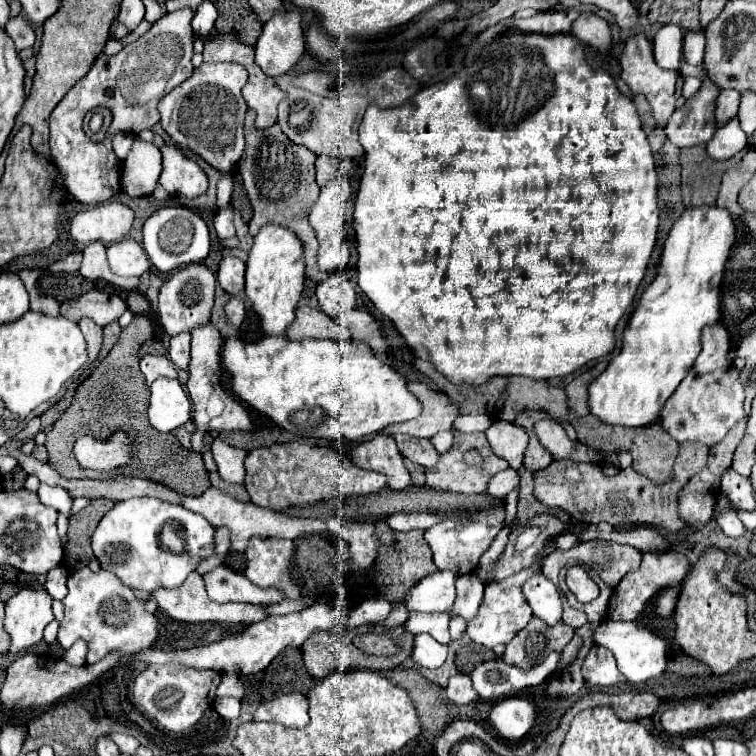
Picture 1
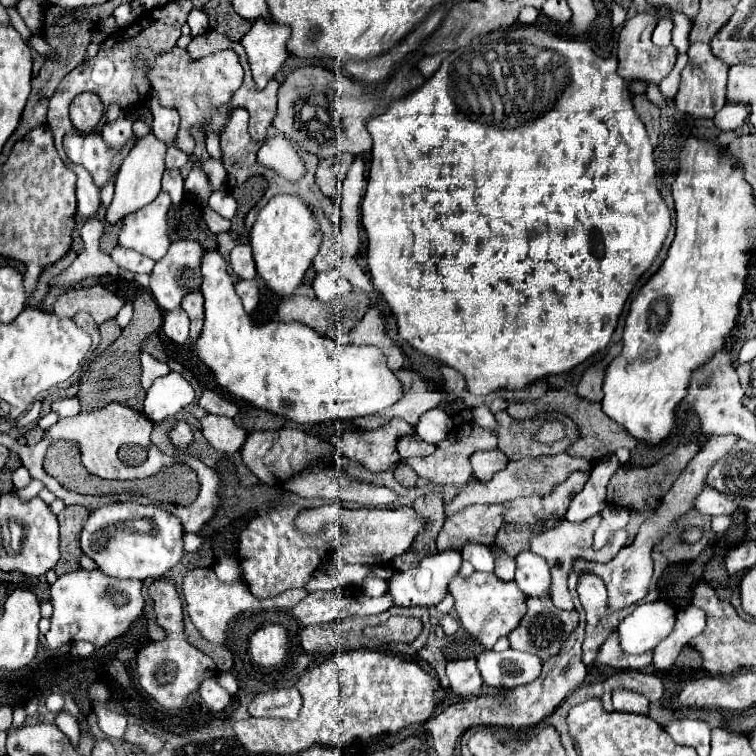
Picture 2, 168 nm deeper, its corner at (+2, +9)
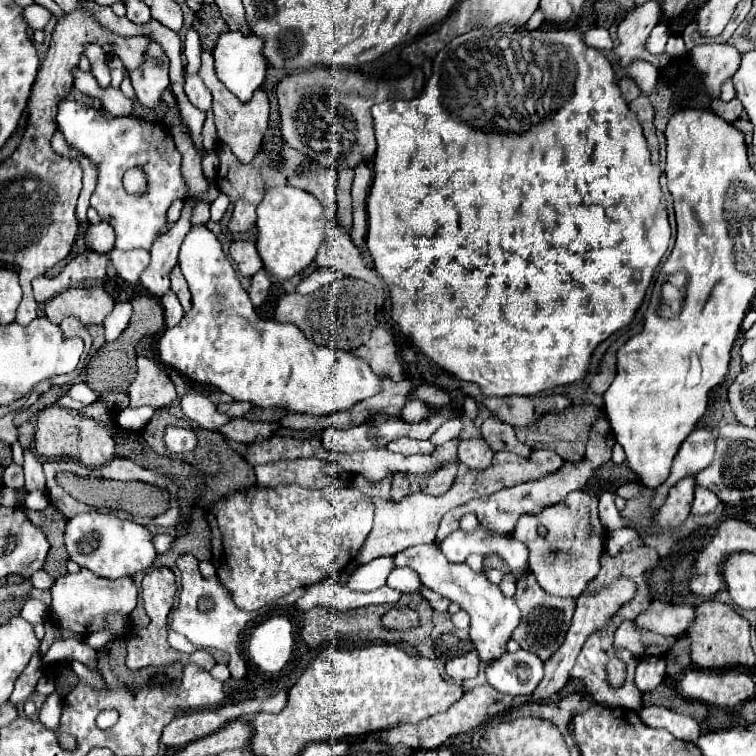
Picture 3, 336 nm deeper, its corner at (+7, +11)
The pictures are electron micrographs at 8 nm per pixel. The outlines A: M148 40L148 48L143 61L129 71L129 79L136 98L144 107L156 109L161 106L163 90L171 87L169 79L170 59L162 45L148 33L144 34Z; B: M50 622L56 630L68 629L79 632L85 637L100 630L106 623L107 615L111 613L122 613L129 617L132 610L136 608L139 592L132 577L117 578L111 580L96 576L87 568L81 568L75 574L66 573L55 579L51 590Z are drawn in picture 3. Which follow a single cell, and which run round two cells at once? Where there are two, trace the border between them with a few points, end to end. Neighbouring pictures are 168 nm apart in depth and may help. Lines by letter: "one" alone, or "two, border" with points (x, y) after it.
A: one
B: one

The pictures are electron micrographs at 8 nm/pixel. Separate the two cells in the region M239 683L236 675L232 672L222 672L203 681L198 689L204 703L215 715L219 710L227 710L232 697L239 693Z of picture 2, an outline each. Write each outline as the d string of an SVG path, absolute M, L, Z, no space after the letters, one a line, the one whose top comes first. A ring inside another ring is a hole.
M222 672L219 674L220 685L229 692L230 696L234 696L236 693L240 692L238 679L236 675L232 672Z
M219 675L212 676L212 678L203 681L199 686L198 694L204 703L206 703L208 709L215 715L221 714L217 713L219 710L224 709L225 712L232 700L232 696L229 695L229 692L220 685Z

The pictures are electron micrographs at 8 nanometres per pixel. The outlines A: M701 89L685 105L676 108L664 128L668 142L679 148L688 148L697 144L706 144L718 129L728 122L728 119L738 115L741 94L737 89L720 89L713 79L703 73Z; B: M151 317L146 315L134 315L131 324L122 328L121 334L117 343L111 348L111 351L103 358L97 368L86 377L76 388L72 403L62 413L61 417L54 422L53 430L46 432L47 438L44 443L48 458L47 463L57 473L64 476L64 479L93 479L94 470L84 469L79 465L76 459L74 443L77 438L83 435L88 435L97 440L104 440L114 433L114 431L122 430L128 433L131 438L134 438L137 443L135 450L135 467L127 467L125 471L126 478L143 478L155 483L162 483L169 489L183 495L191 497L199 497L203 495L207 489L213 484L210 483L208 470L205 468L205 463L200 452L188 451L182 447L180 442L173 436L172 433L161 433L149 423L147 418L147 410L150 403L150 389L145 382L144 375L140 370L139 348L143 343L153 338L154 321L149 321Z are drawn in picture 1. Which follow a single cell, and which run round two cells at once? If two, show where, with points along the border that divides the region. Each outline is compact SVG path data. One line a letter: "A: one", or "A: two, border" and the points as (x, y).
A: two, border (721, 89), (715, 99), (713, 111), (717, 128)
B: one

